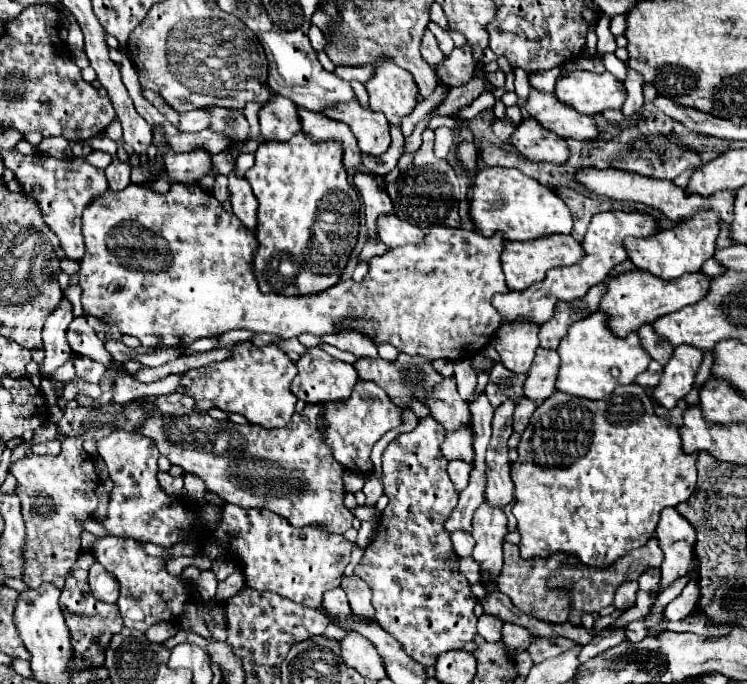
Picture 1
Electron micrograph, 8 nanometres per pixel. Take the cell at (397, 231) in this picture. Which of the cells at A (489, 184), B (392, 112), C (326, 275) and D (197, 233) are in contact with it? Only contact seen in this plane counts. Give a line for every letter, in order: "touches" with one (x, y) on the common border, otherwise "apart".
A: apart
B: apart
C: apart
D: touches (410, 244)

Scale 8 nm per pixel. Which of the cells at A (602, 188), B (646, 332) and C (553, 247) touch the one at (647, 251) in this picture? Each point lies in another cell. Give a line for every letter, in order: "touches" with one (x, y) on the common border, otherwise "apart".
A: touches (699, 211)
B: apart
C: apart

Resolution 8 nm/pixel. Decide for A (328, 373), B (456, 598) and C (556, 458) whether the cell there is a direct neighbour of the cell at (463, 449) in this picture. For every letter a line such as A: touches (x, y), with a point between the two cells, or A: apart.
A: apart
B: touches (441, 447)
C: apart

